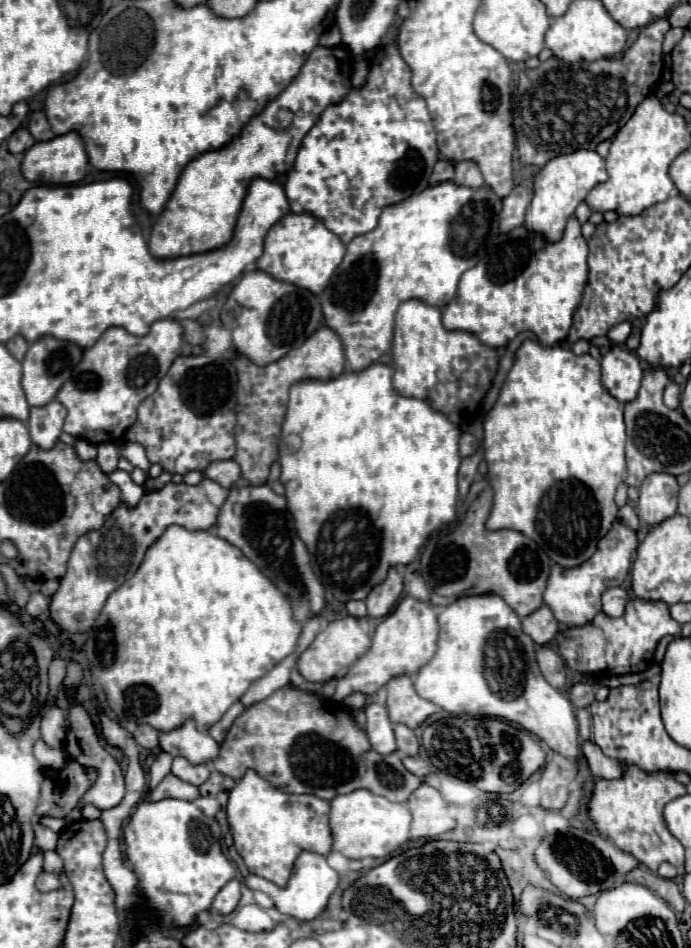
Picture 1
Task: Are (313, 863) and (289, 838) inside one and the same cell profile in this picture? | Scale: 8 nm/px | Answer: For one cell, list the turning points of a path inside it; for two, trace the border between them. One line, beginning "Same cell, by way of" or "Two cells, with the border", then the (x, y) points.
Two cells, with the border (250, 874), (265, 878), (276, 886), (286, 887), (292, 875), (294, 864), (302, 852), (315, 852), (324, 856)

